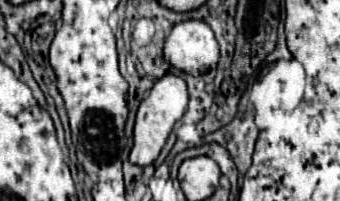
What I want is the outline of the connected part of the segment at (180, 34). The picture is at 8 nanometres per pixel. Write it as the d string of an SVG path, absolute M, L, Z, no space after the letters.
M200 20L176 24L164 42L164 58L190 76L214 70L220 50L212 28Z

